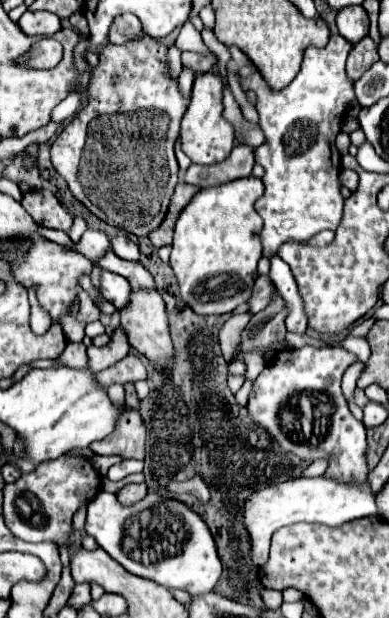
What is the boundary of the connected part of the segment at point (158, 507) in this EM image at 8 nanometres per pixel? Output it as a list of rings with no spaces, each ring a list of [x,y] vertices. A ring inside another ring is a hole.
[[[100,491],[94,501],[88,503],[88,517],[86,517],[86,533],[92,535],[98,545],[114,559],[118,561],[128,573],[150,579],[166,589],[182,589],[188,591],[190,595],[202,595],[210,593],[220,579],[222,565],[218,559],[216,543],[206,527],[206,523],[190,511],[186,505],[174,499],[162,499],[158,493],[148,493],[142,501],[124,507],[118,501],[114,501],[114,493]]]

